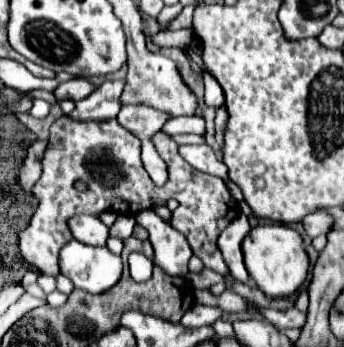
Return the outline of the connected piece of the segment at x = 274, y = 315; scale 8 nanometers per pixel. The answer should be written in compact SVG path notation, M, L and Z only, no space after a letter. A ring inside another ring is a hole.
M290 307L284 313L276 309L258 309L258 311L266 317L266 321L276 325L278 329L302 329L306 325L306 313L298 311L296 307Z

